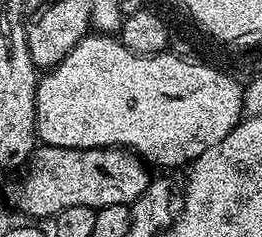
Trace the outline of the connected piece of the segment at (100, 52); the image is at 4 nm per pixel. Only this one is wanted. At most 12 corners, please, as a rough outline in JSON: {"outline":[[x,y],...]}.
{"outline":[[90,33],[40,76],[37,138],[181,167],[241,122],[219,66]]}

